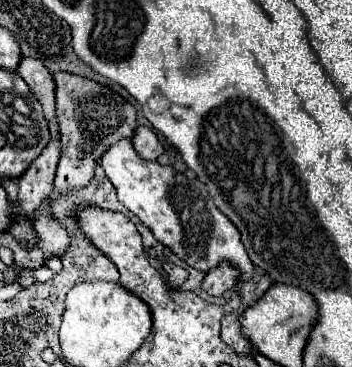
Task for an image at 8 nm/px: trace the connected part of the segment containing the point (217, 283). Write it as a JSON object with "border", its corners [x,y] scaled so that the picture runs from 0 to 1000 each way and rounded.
{"border":[[[631,714],[619,730],[602,730],[580,768],[574,785],[608,807],[631,807],[642,790],[653,790],[659,779],[670,779],[670,768],[682,763],[682,741],[676,730],[659,730],[653,714]]]}

